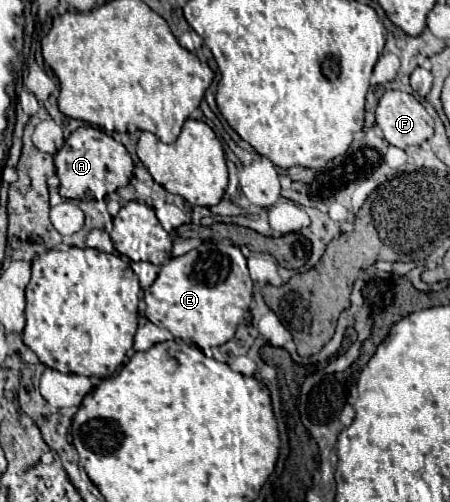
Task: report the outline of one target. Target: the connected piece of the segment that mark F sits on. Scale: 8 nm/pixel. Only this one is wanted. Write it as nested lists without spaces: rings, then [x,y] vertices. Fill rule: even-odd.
[[[385,91],[375,109],[375,119],[383,137],[399,149],[421,145],[433,135],[431,115],[413,95],[403,91]]]

